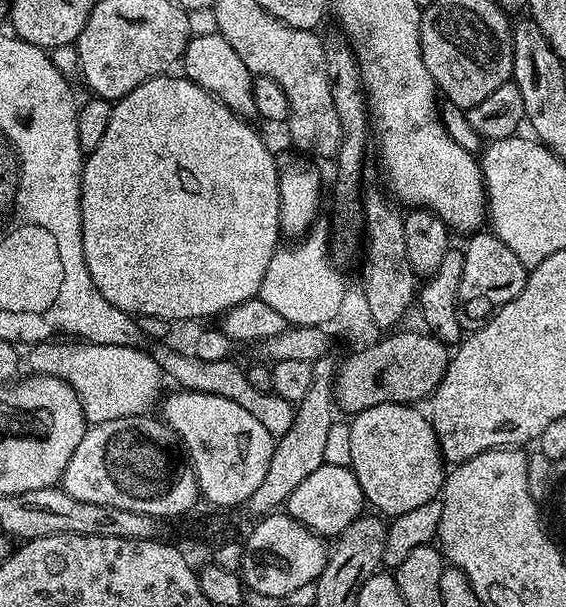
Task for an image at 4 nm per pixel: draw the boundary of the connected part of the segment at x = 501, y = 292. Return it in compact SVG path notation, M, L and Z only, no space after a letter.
M476 232L469 238L472 239L469 240L468 246L463 247L464 263L462 264L462 276L458 284L458 309L461 319L465 323L483 324L496 311L501 310L506 304L510 304L510 300L514 300L514 296L518 296L518 292L522 292L530 270L529 267L522 264L522 260L518 260L518 256L514 256L514 252L510 252L510 248L506 248L506 244L502 244L502 240L496 238L495 234Z

